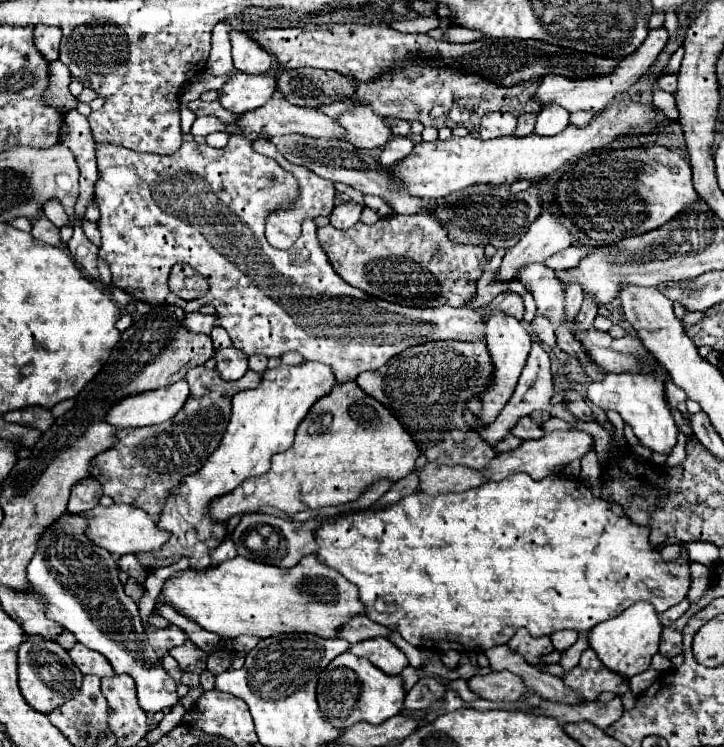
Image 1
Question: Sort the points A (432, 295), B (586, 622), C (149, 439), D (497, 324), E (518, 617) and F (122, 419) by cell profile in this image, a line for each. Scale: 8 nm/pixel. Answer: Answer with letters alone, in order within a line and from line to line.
A
B E
C
D
F

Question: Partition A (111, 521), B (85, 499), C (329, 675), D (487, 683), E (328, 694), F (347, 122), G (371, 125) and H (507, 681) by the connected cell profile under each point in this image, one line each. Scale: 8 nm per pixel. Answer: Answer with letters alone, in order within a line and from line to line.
A
B
C E
D H
F G

